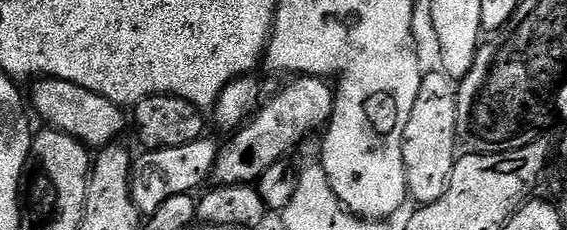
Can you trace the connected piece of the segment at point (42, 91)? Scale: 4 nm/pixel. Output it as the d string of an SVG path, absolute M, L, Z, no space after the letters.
M47 78L33 83L34 91L28 94L32 110L43 118L45 125L51 130L59 130L72 136L87 148L101 148L117 143L122 129L127 129L128 118L124 115L123 107L108 101L104 96L92 92L88 88L80 88L68 80Z

